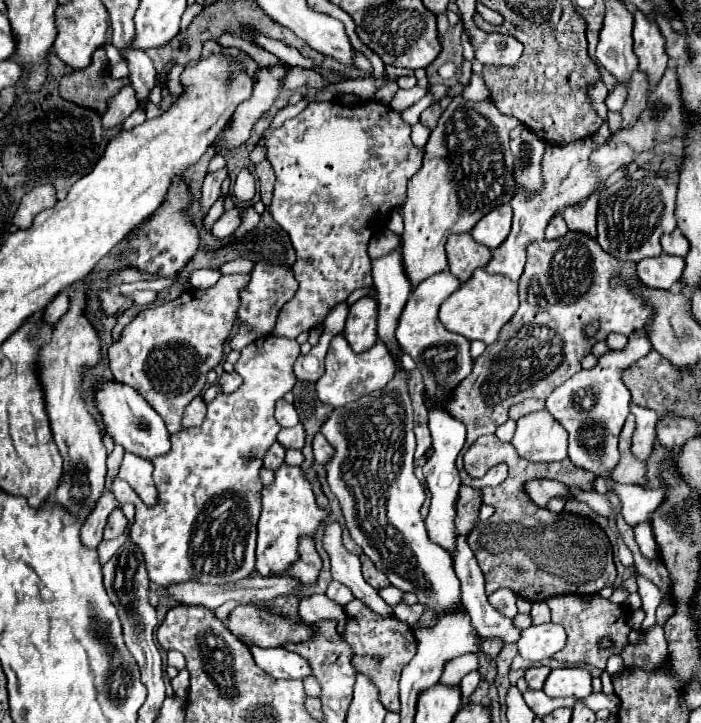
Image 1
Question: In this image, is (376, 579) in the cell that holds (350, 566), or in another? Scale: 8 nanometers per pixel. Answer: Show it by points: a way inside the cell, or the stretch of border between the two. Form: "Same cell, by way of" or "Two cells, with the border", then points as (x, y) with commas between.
Two cells, with the border (358, 555), (360, 562), (362, 564), (362, 574), (365, 577), (365, 580), (373, 588), (375, 588), (375, 590), (378, 591)

